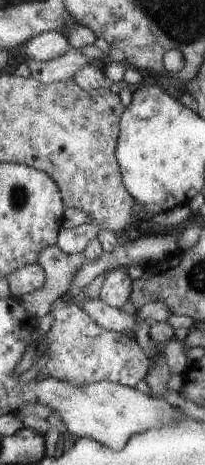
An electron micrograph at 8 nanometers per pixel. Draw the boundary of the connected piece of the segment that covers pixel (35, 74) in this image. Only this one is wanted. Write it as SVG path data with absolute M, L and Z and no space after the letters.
M72 48L66 55L41 62L34 58L29 58L26 63L32 71L32 79L41 84L53 84L56 82L65 82L72 79L85 65L93 63L81 53L81 49Z

